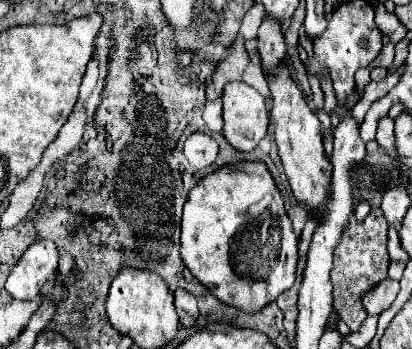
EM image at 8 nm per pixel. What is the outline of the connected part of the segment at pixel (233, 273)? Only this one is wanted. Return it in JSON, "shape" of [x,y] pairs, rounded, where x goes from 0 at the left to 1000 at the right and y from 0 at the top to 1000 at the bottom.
{"shape":[[[595,461],[556,496],[536,479],[517,501],[493,507],[464,542],[439,633],[439,742],[468,794],[483,799],[546,874],[595,897],[624,897],[643,874],[663,868],[682,840],[706,828],[716,805],[721,736],[721,679],[706,662],[706,633],[682,553],[643,467]]]}

